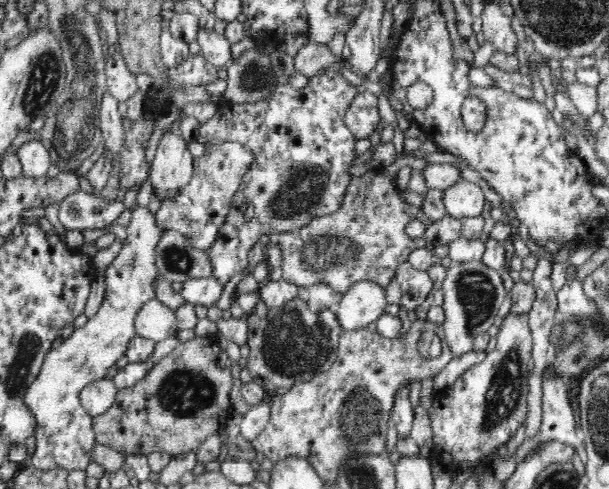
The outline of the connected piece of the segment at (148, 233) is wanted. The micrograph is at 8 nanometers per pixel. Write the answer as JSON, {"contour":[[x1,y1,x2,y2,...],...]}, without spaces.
{"contour":[[135,201,128,209,131,217,127,227,121,231,123,245,103,274,105,293,99,309,84,326,74,329,71,336,64,339,58,348,48,351,41,364,40,374,28,385,25,392,24,403,36,417,37,423,36,450,28,464,39,470,64,468,70,472,85,471,93,461,92,452,97,448,93,418,81,406,80,395,93,381,103,380,108,374,108,368,114,366,126,354,128,343,137,335,135,318,138,311,147,302,156,299,155,286,162,277,160,269,156,266,156,245,164,230,156,224,155,214,148,209,148,205,140,206]]}

